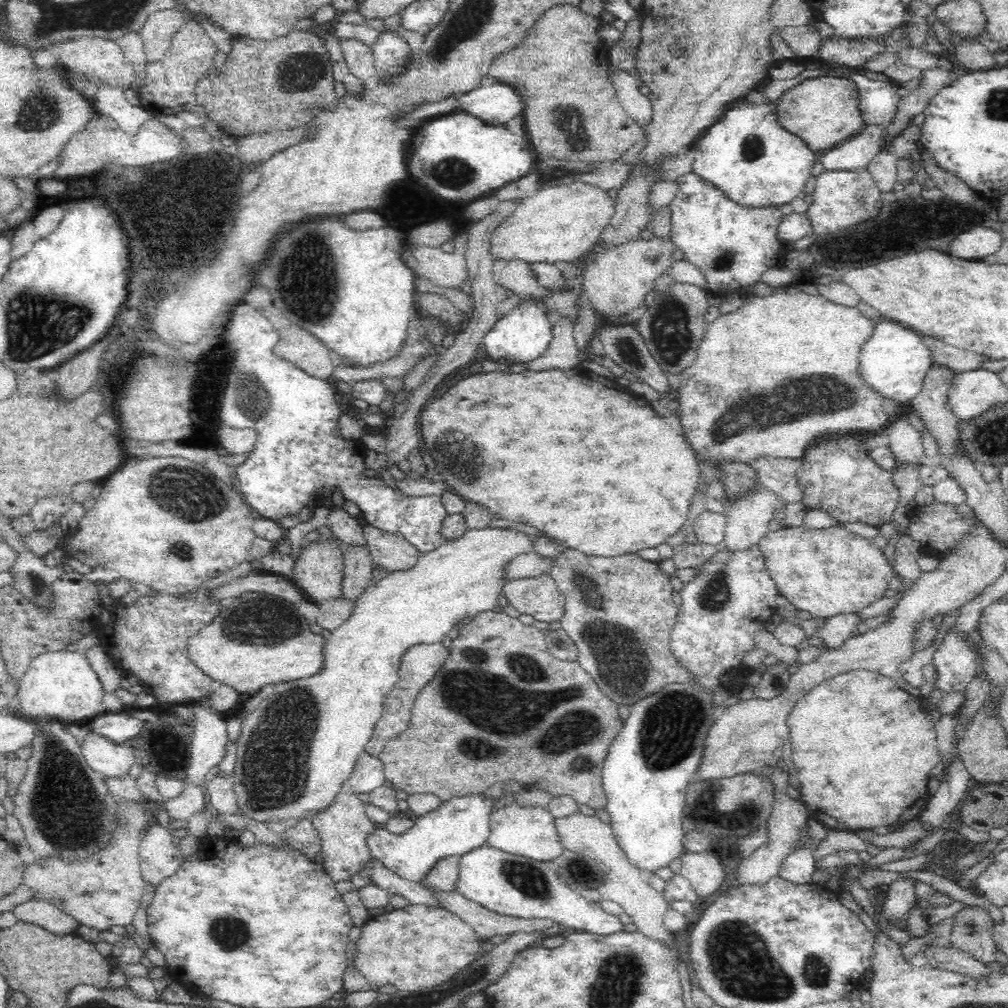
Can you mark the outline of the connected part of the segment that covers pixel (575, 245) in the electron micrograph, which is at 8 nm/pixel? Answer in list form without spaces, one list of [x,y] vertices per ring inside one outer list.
[[[574,180],[570,186],[540,188],[534,196],[524,198],[512,216],[503,217],[490,230],[487,250],[494,266],[496,262],[501,265],[510,260],[524,260],[530,264],[572,264],[601,238],[614,213],[613,194],[592,183]]]

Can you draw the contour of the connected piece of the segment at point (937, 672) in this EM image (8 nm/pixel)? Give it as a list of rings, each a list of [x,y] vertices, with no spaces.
[[[946,635],[932,656],[934,680],[928,685],[934,692],[954,694],[966,688],[976,670],[975,653],[958,635]]]

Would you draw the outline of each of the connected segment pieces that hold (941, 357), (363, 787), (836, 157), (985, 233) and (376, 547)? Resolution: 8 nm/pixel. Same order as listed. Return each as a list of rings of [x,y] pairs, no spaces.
[[[916,332],[916,334],[921,337],[921,341],[928,348],[933,361],[944,363],[944,365],[956,369],[958,374],[970,371],[971,369],[977,370],[982,363],[988,360],[988,357],[984,353],[962,349],[958,346],[948,344],[943,340],[936,339],[933,336],[922,334],[921,332]]]
[[[361,752],[345,782],[357,794],[372,792],[385,781],[384,763],[369,752]]]
[[[865,124],[855,137],[849,137],[842,143],[826,149],[820,158],[824,171],[856,171],[866,167],[871,159],[880,152],[880,136],[884,124]]]
[[[974,226],[966,232],[960,232],[950,248],[950,254],[960,256],[964,260],[984,260],[988,255],[999,251],[1002,246],[1001,234],[996,230],[984,226]]]
[[[368,524],[363,528],[363,536],[376,566],[386,570],[410,568],[418,558],[418,548],[401,532],[390,532]]]

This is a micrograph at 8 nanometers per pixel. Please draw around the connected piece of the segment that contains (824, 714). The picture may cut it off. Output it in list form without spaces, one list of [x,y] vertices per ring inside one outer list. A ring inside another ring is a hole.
[[[862,669],[833,676],[813,688],[804,698],[801,698],[791,709],[789,737],[792,741],[792,762],[795,766],[795,772],[800,772],[800,774],[795,774],[793,782],[799,789],[800,800],[808,804],[807,807],[811,816],[823,820],[823,823],[827,824],[830,829],[856,830],[858,832],[860,829],[871,830],[872,827],[878,825],[898,824],[912,818],[912,816],[916,816],[916,814],[921,814],[922,810],[926,808],[930,797],[927,791],[929,772],[936,764],[942,762],[933,729],[933,717],[925,709],[921,704],[920,697],[900,687],[895,679]]]

